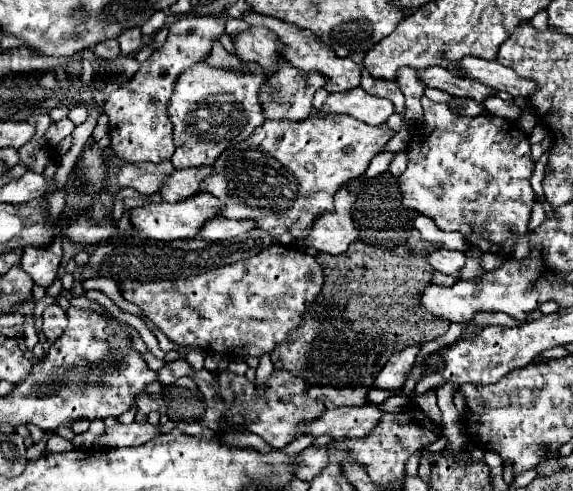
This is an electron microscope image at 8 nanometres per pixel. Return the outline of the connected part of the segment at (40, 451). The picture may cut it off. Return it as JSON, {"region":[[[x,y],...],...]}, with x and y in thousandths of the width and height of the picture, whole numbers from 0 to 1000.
{"region":[[[79,880],[77,890],[47,914],[45,933],[49,939],[65,937],[68,931],[80,925],[80,904],[89,880]]]}

